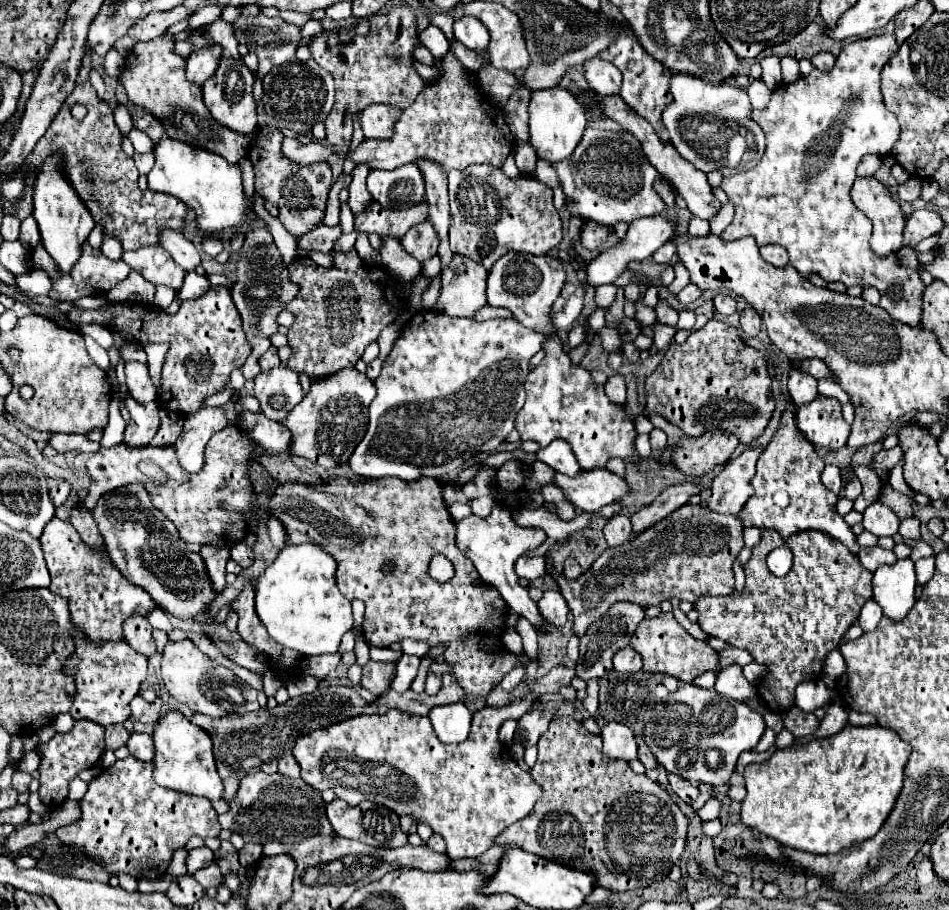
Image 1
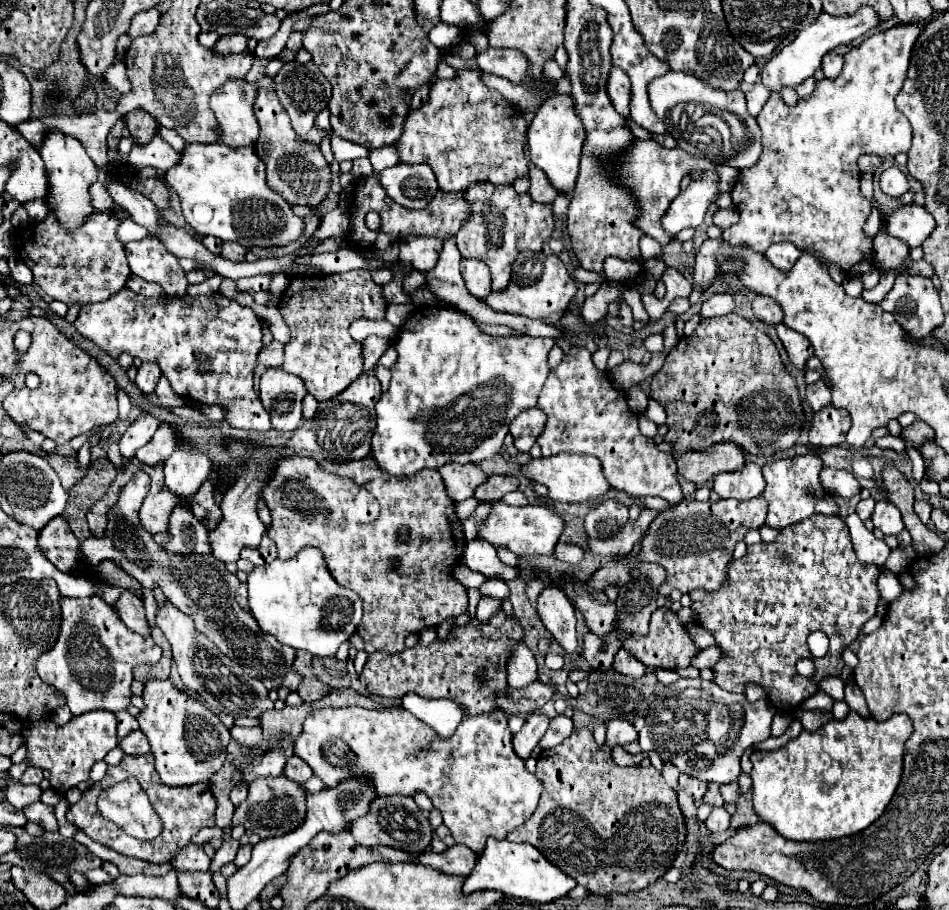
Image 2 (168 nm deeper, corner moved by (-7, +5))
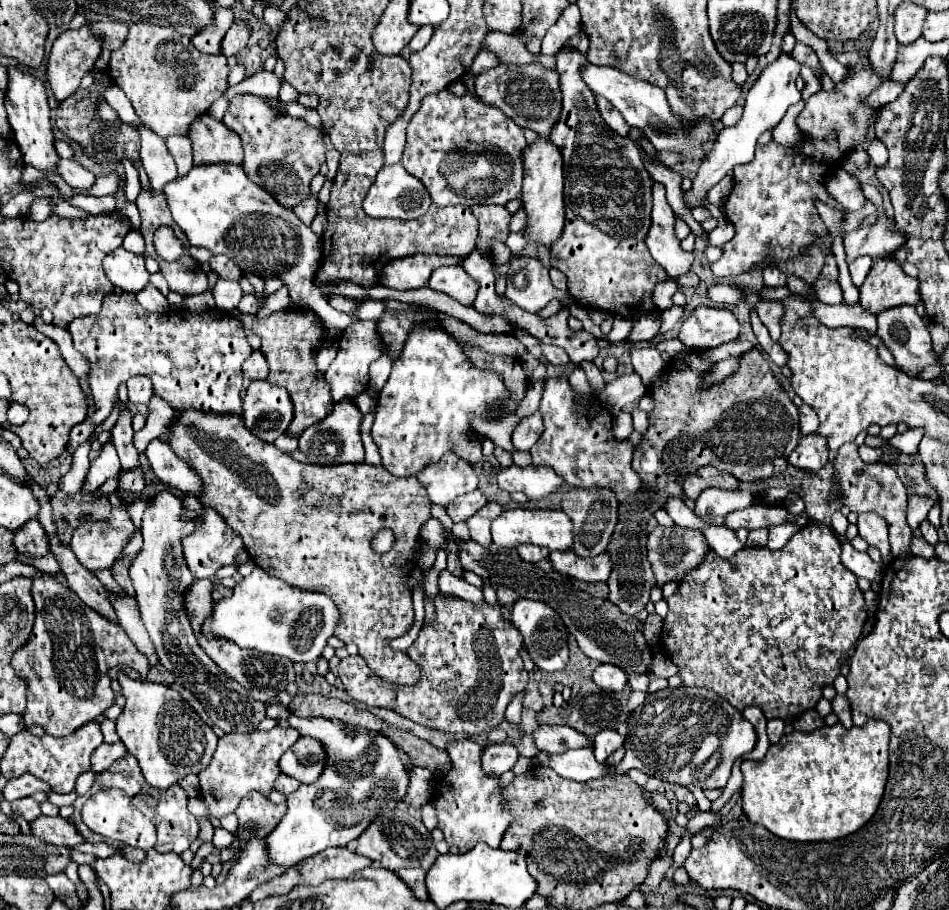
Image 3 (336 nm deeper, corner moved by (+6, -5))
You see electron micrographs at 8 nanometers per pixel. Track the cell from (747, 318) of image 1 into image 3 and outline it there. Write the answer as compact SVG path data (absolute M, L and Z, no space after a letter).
M759 300L757 302L757 312L765 328L769 330L771 338L777 342L781 336L781 318L785 314L781 302L769 302L769 300Z

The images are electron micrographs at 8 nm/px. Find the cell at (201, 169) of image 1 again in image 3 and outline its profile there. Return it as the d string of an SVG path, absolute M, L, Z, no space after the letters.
M213 164L193 166L187 176L171 180L163 188L175 224L187 234L193 246L203 246L213 254L225 254L249 274L261 278L281 278L289 288L291 300L307 310L319 314L329 336L339 336L347 326L357 322L355 316L337 312L327 304L313 284L323 258L321 236L305 226L293 208L279 206L275 198L261 186L251 182L241 166Z

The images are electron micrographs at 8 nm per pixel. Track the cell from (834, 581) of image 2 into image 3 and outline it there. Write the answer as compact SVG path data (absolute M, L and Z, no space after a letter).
M811 520L803 530L799 530L791 540L781 548L781 550L769 550L763 546L745 546L739 550L733 558L721 558L713 550L705 554L705 562L701 562L697 568L685 574L681 588L677 594L671 598L665 598L669 604L669 612L663 620L663 630L661 630L661 646L665 648L667 656L675 666L679 668L677 676L683 680L683 686L699 686L713 690L727 698L731 706L737 706L739 710L745 710L749 706L759 706L765 712L767 720L773 718L789 718L789 716L799 716L799 712L815 708L815 704L821 700L821 692L825 686L833 684L833 680L839 676L841 664L849 662L849 652L855 648L857 640L861 638L861 630L865 624L865 600L861 596L861 590L857 588L857 578L841 564L841 544L833 530L821 522Z

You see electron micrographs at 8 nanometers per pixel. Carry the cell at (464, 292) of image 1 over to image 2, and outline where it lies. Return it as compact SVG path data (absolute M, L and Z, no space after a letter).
M462 260L460 270L462 270L462 278L464 278L470 294L474 294L476 298L482 300L492 292L490 272L482 260Z

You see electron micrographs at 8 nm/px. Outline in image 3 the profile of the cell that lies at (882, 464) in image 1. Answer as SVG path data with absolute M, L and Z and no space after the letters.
M861 444L861 446L859 446L859 456L861 456L861 460L863 460L863 462L867 462L867 464L877 462L881 454L883 454L883 450L881 450L881 448L869 448L869 446L865 446L865 444Z

